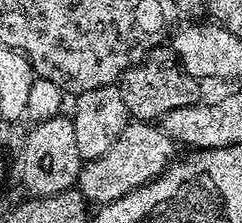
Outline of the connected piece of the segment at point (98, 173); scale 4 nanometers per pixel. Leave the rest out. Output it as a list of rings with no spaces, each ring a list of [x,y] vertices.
[[[130,122],[102,158],[94,158],[81,167],[75,187],[80,189],[89,205],[109,204],[158,178],[172,163],[176,151],[177,145],[155,123]]]

